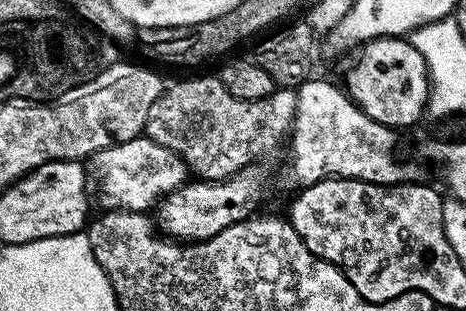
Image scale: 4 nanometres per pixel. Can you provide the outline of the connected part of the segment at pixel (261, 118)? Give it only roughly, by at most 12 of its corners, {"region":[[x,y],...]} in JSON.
{"region":[[167,85],[145,137],[223,182],[283,145],[297,93]]}

